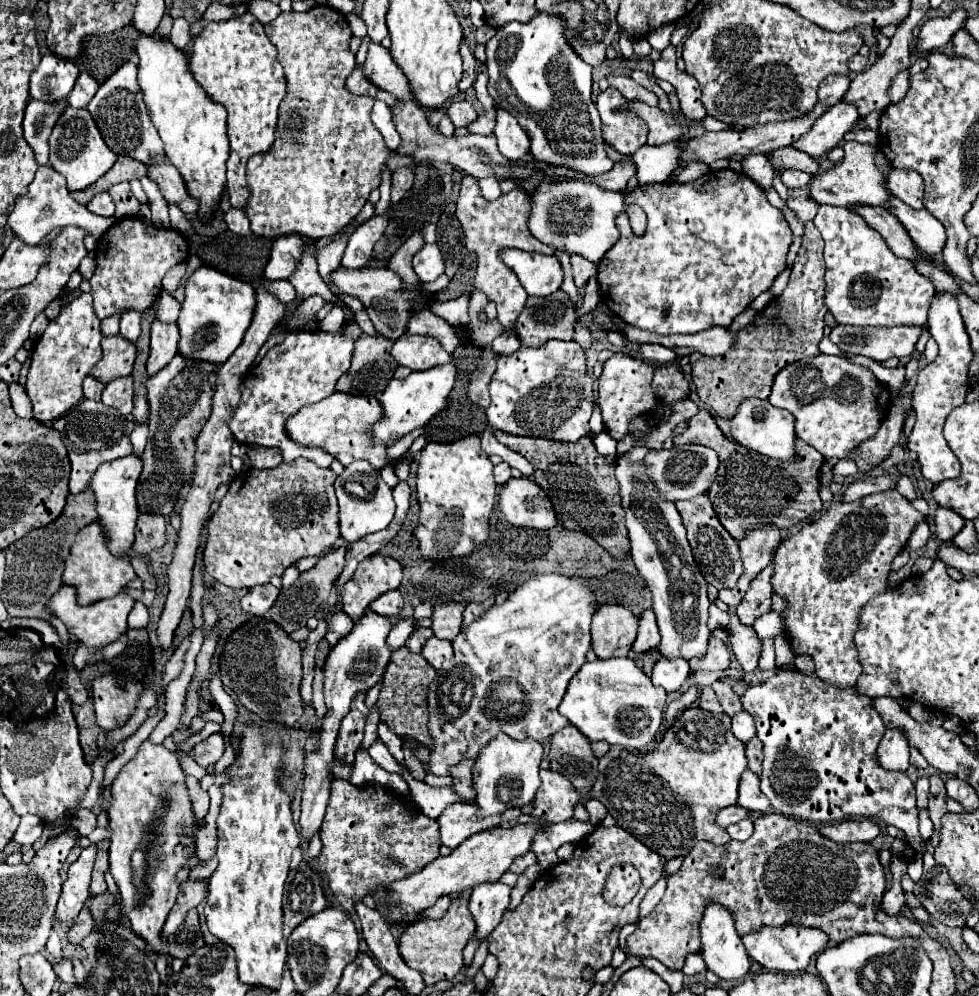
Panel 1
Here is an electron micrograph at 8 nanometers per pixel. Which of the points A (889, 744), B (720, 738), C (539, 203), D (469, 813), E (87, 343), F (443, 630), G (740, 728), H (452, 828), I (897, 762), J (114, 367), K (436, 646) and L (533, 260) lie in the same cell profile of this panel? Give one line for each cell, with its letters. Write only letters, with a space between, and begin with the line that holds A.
A I
B
C
D H
E
F
G
J
K
L

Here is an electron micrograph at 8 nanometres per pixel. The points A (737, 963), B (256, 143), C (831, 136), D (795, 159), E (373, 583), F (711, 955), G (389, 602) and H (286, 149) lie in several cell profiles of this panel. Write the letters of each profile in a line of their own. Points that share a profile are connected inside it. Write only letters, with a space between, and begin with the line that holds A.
A F
B
C
D
E
G
H

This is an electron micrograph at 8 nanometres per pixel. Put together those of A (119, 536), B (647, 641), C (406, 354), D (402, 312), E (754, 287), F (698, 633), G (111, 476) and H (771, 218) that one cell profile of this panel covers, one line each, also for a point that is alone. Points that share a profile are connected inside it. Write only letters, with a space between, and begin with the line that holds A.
A G
B
C
D
E H
F

